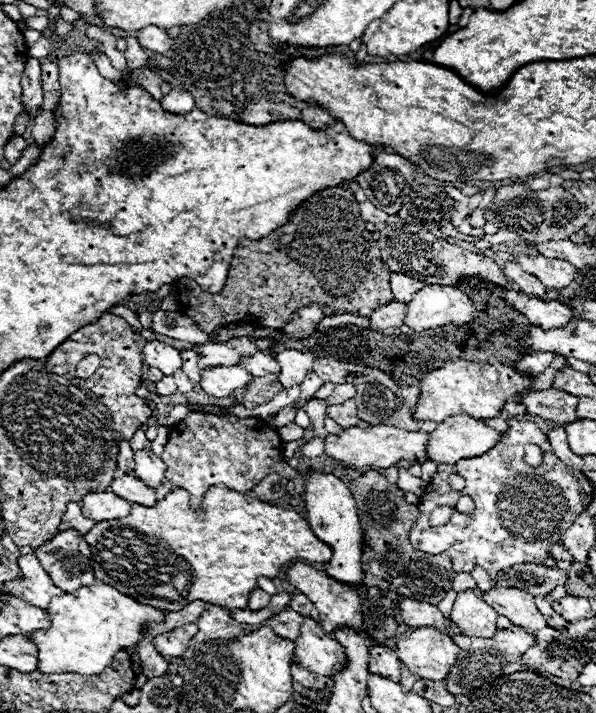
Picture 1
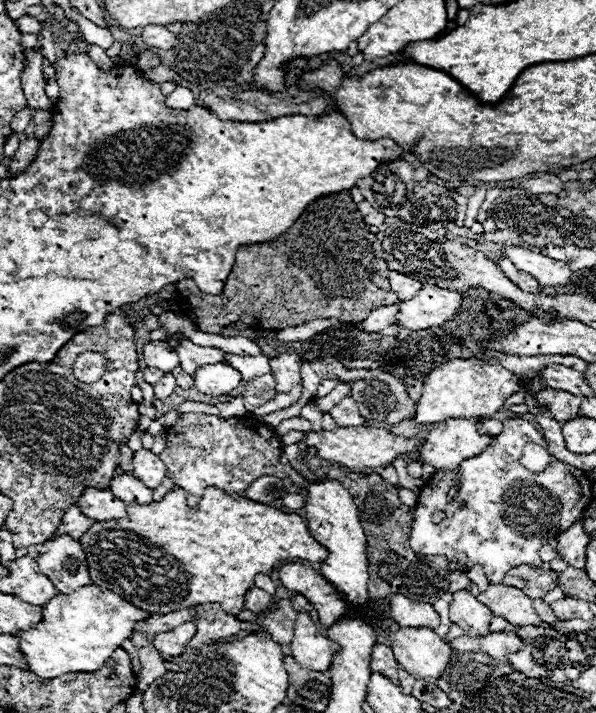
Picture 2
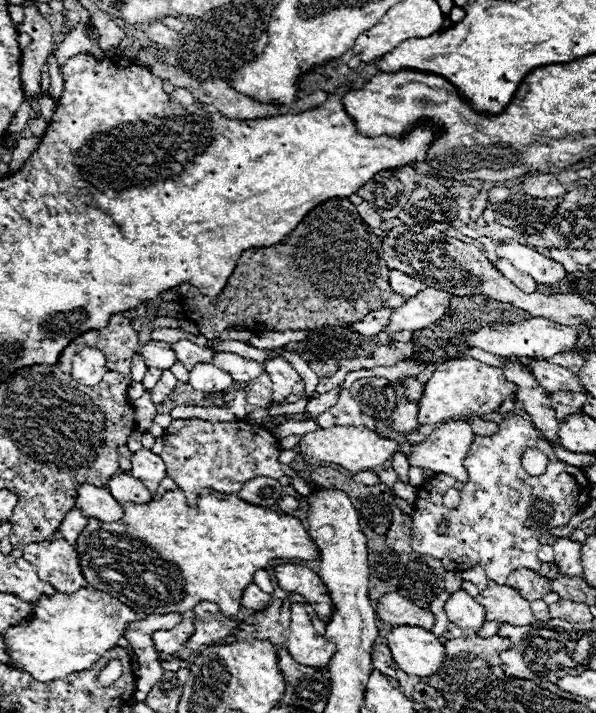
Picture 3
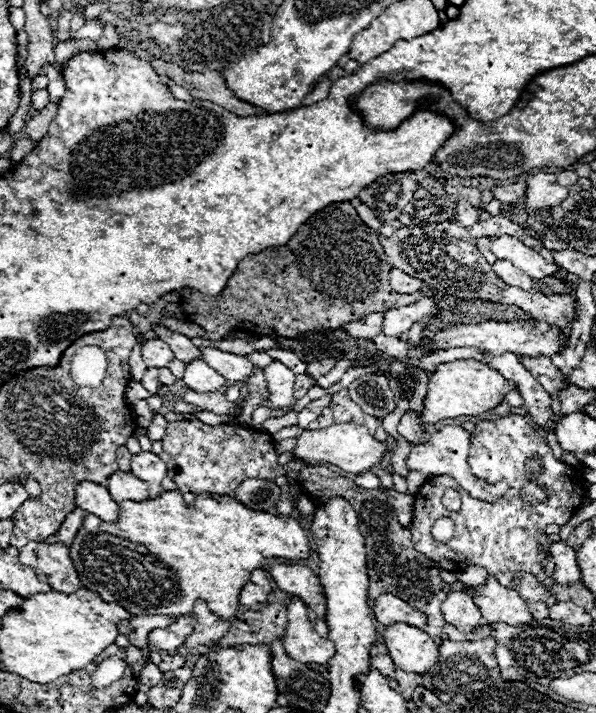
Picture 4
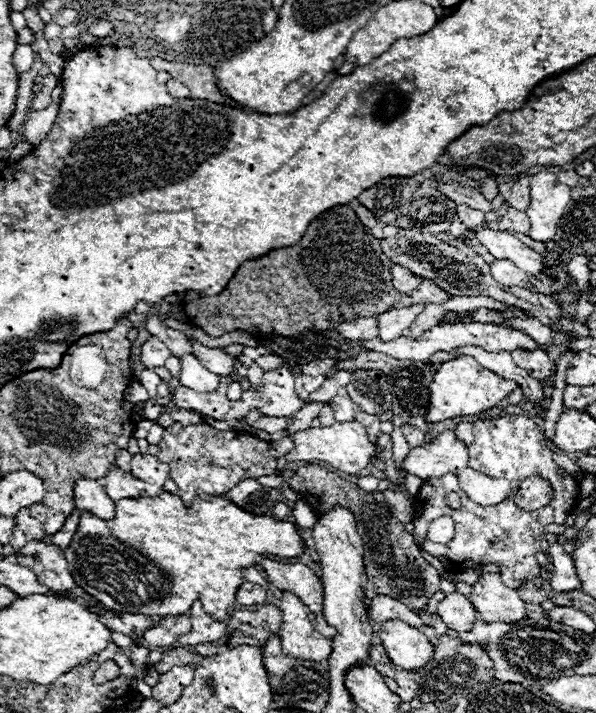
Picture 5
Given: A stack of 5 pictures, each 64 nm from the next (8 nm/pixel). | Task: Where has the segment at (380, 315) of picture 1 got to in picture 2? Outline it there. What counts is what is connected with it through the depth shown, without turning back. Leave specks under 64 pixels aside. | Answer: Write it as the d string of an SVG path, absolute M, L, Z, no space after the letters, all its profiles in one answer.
M398 304L380 306L380 308L372 310L372 314L368 314L368 318L364 322L360 322L358 326L364 332L382 332L384 328L396 324L396 314L398 314Z

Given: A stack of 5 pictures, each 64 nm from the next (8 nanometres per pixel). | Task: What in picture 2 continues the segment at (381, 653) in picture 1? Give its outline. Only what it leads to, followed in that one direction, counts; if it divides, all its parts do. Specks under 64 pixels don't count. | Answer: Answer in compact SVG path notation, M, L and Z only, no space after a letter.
M376 644L374 650L372 650L370 666L372 666L372 672L380 672L386 678L390 678L390 682L398 684L398 668L400 668L400 664L396 662L392 648L388 648L384 644Z

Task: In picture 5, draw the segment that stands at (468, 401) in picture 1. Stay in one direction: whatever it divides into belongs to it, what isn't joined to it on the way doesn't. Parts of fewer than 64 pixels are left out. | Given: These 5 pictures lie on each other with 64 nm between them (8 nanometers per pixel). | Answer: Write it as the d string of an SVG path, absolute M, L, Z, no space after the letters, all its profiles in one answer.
M458 356L440 364L430 386L430 406L428 422L440 422L456 416L478 416L480 412L498 406L510 392L518 388L516 382L496 376L492 370L482 368L472 356Z

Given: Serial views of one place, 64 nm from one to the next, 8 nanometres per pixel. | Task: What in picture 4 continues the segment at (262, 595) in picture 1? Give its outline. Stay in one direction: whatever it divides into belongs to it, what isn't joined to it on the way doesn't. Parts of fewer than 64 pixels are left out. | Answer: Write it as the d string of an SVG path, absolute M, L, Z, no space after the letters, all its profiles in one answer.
M248 582L240 592L240 604L248 606L252 610L258 610L260 606L266 606L266 602L268 602L268 594L258 584Z

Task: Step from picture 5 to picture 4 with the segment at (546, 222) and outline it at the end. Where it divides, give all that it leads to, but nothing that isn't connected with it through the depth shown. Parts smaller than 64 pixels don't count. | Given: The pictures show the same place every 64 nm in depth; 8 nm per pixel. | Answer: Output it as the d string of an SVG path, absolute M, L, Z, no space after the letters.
M532 174L526 178L526 202L530 210L548 212L568 196L568 188L556 182L556 174Z

